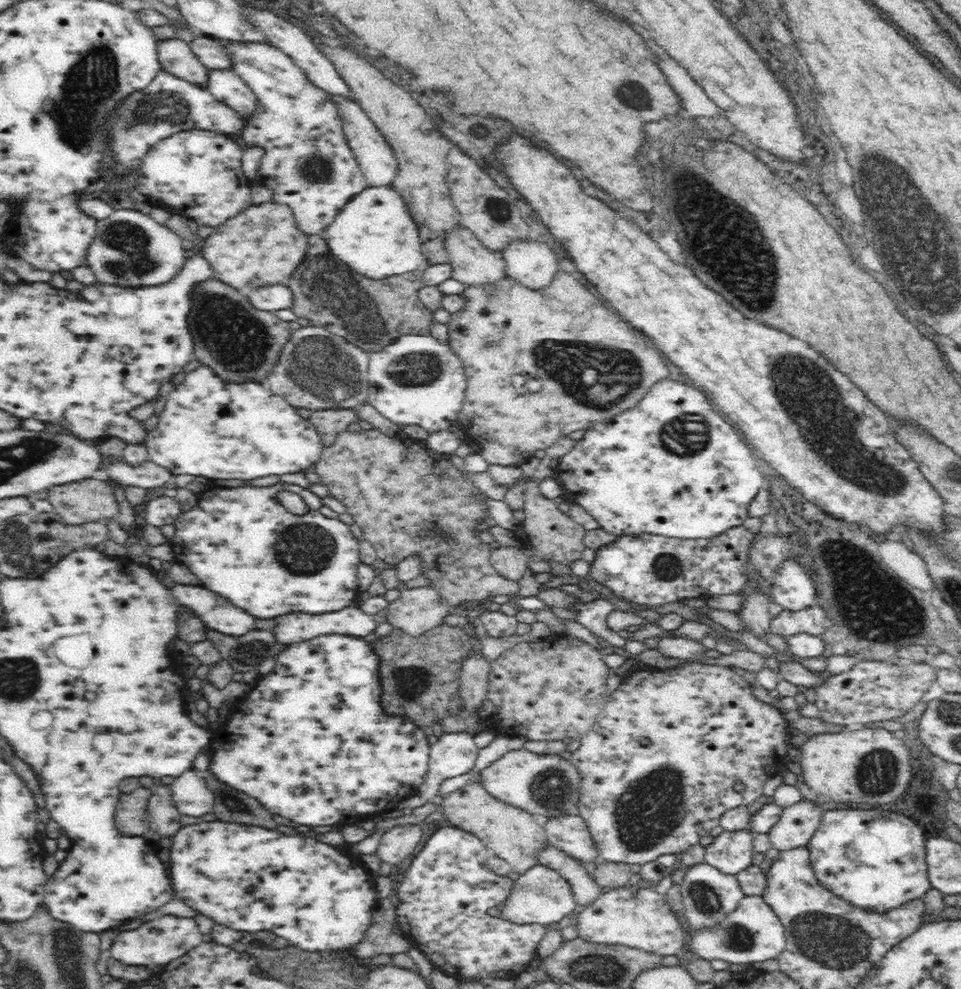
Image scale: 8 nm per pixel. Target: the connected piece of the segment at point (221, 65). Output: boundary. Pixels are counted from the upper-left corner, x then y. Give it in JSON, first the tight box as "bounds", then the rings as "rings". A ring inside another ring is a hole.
{"bounds":[190,34,234,70],"rings":[[[196,34],[196,40],[190,42],[190,50],[206,66],[206,70],[234,70],[232,56],[226,52],[226,42]]]}

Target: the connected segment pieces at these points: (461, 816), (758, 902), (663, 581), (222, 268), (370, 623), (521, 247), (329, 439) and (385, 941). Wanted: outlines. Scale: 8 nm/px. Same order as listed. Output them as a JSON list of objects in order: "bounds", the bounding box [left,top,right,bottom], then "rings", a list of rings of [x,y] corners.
[{"bounds":[440,782,548,874],"rings":[[[482,782],[466,784],[464,788],[452,794],[446,794],[440,804],[440,812],[454,828],[460,828],[476,836],[478,840],[482,840],[482,844],[490,850],[492,856],[506,860],[512,866],[512,872],[518,872],[518,874],[524,874],[526,870],[538,864],[536,852],[548,842],[544,822],[540,822],[532,814],[526,814],[520,808],[500,802],[484,788]]]},{"bounds":[690,896,788,964],"rings":[[[746,896],[740,902],[740,908],[728,918],[722,920],[718,930],[704,930],[704,932],[690,932],[690,950],[700,956],[700,960],[726,960],[730,964],[754,964],[772,958],[780,958],[788,946],[786,926],[782,924],[780,916],[762,896]]]},{"bounds":[590,526,754,608],"rings":[[[744,526],[730,528],[710,540],[680,540],[650,534],[622,536],[596,552],[590,576],[616,598],[642,608],[660,608],[688,598],[740,594],[746,582],[744,572],[748,570],[754,536]]]},{"bounds":[202,202,308,286],"rings":[[[264,202],[250,206],[222,228],[214,228],[202,248],[202,256],[218,272],[220,280],[234,286],[270,286],[292,276],[308,252],[308,238],[298,230],[294,214],[288,206]]]},{"bounds":[272,608,382,644],"rings":[[[342,608],[338,612],[328,612],[326,616],[306,616],[306,614],[286,614],[276,618],[276,626],[272,630],[276,640],[282,644],[300,644],[308,640],[316,640],[320,636],[350,636],[350,638],[376,638],[382,628],[374,622],[372,616],[364,614],[360,608]]]},{"bounds":[504,242,560,290],"rings":[[[512,242],[504,252],[506,272],[530,290],[546,290],[560,272],[558,256],[546,242]]]},{"bounds":[308,408,368,446],"rings":[[[346,408],[346,410],[324,410],[324,412],[312,412],[312,416],[308,418],[322,434],[322,442],[324,446],[332,446],[338,440],[338,434],[346,432],[350,424],[360,424],[360,426],[368,426],[364,424],[358,416],[356,416],[356,408]]]},{"bounds":[352,898,414,960],"rings":[[[388,898],[380,900],[376,904],[374,910],[374,920],[372,926],[366,934],[366,940],[362,940],[362,944],[358,944],[352,950],[352,956],[356,958],[364,958],[370,960],[374,956],[380,954],[406,954],[406,952],[414,952],[414,944],[410,938],[406,938],[404,934],[396,934],[394,926],[398,922],[398,914],[396,914],[396,906],[390,904]]]}]

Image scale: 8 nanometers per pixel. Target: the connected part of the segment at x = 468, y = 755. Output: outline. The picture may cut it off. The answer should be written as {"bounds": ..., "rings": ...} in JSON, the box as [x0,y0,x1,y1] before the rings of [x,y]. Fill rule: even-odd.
{"bounds":[398,734,478,810],"rings":[[[442,734],[440,740],[430,746],[430,770],[424,778],[424,784],[418,788],[418,794],[406,798],[398,804],[400,810],[404,808],[420,808],[430,802],[440,790],[440,784],[448,778],[458,774],[466,774],[474,768],[478,750],[474,744],[472,734]]]}

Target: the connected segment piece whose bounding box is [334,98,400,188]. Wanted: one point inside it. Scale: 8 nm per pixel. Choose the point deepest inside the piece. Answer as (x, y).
(376, 158)

